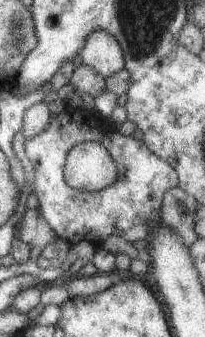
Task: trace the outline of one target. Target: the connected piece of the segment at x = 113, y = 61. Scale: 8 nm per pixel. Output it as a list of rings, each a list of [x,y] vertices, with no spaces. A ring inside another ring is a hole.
[[[97,30],[88,35],[79,56],[83,65],[97,72],[105,81],[125,68],[123,50],[106,31]]]

